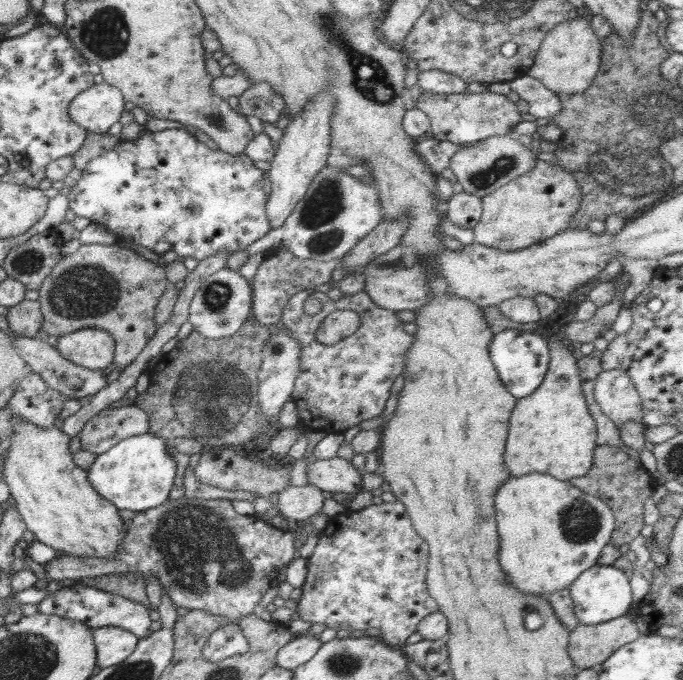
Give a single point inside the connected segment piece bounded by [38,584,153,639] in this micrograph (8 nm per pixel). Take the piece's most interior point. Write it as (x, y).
(96, 608)

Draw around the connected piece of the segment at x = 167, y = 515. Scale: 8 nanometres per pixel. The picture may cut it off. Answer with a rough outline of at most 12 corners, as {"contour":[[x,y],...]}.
{"contour":[[228,499],[135,513],[114,557],[52,580],[158,579],[176,606],[235,622],[297,558],[292,530]]}

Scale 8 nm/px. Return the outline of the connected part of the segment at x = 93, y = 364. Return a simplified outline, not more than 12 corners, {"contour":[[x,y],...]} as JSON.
{"contour":[[98,327],[58,337],[62,357],[90,369],[114,363],[116,341]]}

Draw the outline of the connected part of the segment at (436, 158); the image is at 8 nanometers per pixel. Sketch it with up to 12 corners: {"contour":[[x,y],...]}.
{"contour":[[421,138],[414,150],[435,176],[461,145]]}

